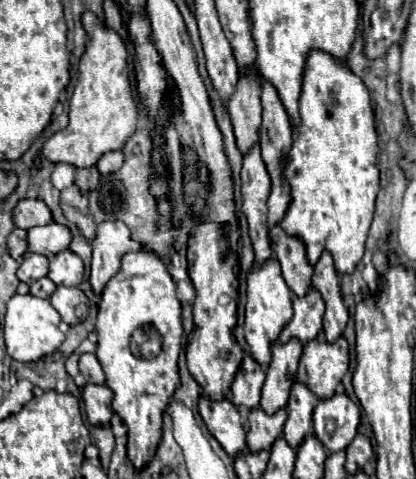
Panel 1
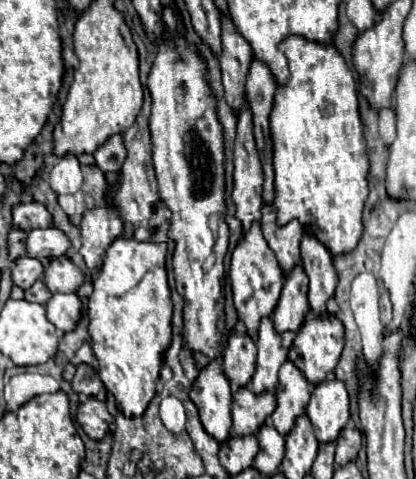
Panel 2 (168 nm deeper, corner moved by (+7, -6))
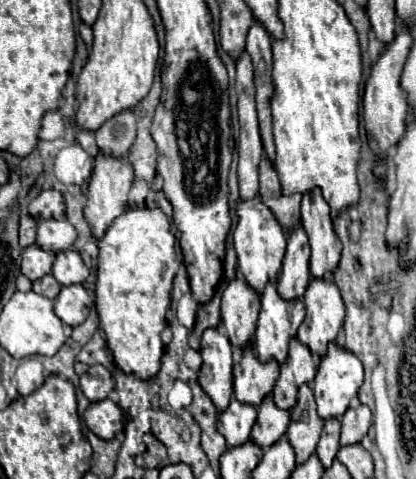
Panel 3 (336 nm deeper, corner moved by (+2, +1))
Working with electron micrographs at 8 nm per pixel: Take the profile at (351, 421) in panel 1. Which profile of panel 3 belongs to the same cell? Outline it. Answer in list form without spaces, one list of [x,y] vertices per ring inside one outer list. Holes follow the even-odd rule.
[[[330,342],[326,354],[320,360],[316,378],[314,378],[314,396],[318,404],[318,416],[324,420],[340,418],[350,406],[352,396],[356,396],[358,388],[362,386],[362,380],[364,380],[364,368],[358,356],[352,354],[348,348],[338,346],[338,342]]]

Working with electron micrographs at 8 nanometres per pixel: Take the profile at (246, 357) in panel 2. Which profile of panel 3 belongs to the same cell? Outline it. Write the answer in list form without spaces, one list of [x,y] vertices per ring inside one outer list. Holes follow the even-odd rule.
[[[234,278],[228,282],[224,294],[222,294],[222,322],[226,328],[226,334],[232,344],[246,346],[254,336],[254,324],[260,312],[260,294],[242,278]]]

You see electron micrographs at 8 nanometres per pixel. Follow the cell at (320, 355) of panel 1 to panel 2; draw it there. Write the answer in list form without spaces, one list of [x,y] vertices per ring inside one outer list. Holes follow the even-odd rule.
[[[329,313],[319,317],[309,317],[305,325],[297,331],[297,337],[289,349],[289,361],[307,377],[311,385],[323,383],[327,375],[335,369],[339,355],[343,351],[343,327],[341,321]]]

